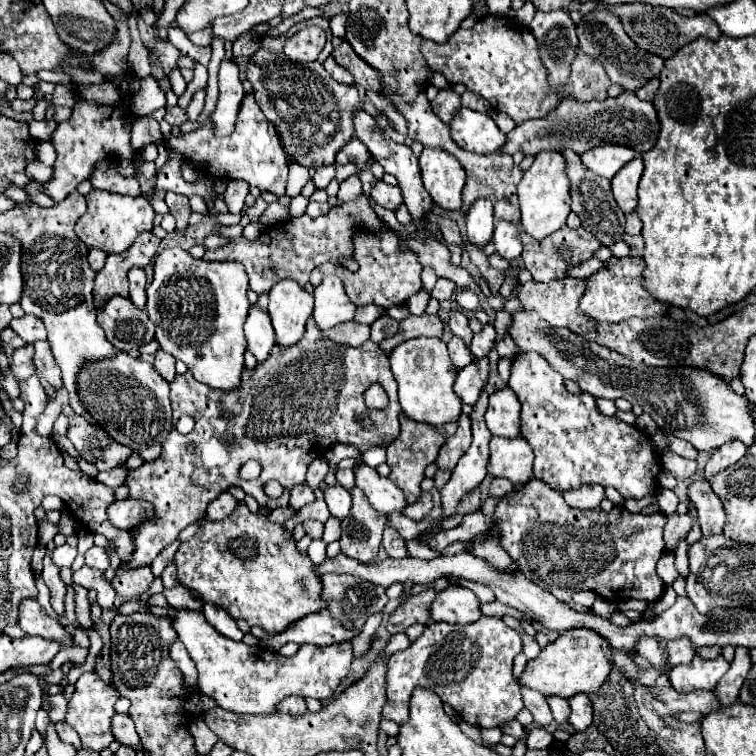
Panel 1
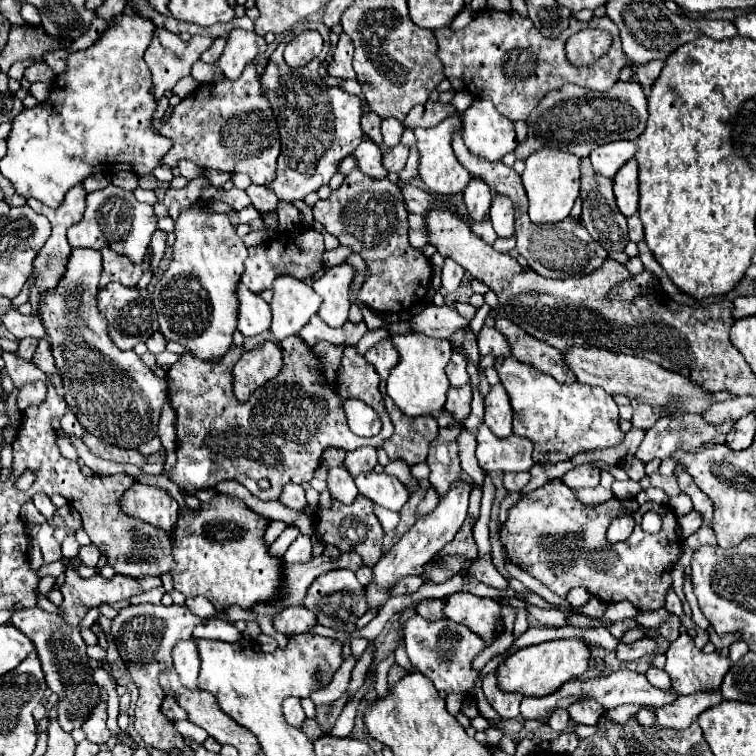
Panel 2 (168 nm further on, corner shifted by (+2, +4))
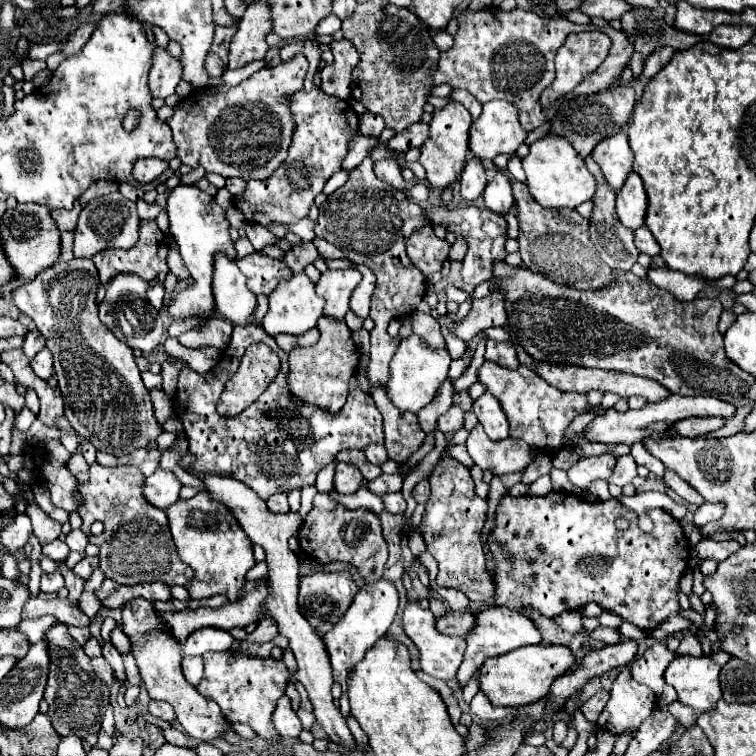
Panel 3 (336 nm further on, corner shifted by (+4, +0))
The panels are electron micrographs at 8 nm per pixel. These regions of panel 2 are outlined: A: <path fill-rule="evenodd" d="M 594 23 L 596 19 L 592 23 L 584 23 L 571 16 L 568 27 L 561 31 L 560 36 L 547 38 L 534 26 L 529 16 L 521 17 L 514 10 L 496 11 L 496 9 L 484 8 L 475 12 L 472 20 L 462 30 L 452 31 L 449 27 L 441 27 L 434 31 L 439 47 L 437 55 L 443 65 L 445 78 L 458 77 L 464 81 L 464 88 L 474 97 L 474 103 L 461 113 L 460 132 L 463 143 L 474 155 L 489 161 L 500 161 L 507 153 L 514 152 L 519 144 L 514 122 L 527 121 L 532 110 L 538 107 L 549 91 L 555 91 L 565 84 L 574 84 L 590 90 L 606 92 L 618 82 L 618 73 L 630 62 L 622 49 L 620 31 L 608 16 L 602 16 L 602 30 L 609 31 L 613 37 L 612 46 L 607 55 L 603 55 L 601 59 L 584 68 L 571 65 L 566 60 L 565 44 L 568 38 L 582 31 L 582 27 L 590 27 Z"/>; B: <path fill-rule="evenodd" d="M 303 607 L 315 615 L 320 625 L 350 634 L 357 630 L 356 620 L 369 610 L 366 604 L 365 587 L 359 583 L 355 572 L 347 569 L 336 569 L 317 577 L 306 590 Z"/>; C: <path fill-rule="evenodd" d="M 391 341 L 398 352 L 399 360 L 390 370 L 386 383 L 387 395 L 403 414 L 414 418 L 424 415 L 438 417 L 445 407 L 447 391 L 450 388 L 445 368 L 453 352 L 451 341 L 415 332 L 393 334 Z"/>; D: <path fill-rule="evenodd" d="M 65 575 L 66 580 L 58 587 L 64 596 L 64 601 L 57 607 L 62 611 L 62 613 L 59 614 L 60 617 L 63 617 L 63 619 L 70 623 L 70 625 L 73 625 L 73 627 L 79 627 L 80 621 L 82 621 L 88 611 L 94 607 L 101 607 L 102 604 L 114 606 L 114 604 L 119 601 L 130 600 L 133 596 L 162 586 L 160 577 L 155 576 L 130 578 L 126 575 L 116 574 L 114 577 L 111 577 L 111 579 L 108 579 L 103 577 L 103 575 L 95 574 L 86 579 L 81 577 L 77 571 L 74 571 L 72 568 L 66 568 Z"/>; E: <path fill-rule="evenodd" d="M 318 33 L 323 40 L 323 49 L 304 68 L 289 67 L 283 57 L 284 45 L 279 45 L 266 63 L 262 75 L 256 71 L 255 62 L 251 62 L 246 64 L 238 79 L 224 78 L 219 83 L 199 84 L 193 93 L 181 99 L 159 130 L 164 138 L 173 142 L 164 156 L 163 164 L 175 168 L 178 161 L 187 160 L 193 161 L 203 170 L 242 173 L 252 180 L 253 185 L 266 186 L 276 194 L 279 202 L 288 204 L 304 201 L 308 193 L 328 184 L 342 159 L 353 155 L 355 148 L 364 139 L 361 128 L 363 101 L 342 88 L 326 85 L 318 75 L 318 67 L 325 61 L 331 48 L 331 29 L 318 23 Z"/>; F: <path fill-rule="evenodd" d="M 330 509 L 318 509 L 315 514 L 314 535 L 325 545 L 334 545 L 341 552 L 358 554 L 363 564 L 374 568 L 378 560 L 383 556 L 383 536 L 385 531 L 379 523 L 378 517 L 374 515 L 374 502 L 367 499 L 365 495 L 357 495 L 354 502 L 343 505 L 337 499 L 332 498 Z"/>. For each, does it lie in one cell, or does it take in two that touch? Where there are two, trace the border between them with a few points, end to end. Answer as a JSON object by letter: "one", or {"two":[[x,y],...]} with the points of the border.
{"A":{"two":[[474,98],[488,99],[499,112],[513,122]]},"B":"one","C":"one","D":"one","E":{"two":[[261,75],[262,91],[271,106],[277,123],[280,144],[275,176],[264,185]]},"F":"one"}

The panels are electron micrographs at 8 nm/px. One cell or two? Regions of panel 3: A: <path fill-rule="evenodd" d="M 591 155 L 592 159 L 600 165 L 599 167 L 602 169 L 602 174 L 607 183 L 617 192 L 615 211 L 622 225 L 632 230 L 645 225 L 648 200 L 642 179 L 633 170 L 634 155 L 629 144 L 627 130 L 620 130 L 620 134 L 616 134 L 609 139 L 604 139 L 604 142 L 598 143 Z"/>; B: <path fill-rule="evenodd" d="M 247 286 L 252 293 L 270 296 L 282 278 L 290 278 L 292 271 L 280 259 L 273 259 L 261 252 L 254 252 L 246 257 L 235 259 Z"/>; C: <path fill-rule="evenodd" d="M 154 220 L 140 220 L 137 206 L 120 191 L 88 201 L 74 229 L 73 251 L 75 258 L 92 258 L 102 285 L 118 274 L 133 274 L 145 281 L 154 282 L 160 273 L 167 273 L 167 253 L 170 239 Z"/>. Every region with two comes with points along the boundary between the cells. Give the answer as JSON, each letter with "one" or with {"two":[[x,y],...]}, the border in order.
{"A":{"two":[[632,169],[624,181],[616,191]]},"B":"one","C":{"two":[[140,220],[138,239],[133,246],[125,249],[108,245],[90,257]]}}

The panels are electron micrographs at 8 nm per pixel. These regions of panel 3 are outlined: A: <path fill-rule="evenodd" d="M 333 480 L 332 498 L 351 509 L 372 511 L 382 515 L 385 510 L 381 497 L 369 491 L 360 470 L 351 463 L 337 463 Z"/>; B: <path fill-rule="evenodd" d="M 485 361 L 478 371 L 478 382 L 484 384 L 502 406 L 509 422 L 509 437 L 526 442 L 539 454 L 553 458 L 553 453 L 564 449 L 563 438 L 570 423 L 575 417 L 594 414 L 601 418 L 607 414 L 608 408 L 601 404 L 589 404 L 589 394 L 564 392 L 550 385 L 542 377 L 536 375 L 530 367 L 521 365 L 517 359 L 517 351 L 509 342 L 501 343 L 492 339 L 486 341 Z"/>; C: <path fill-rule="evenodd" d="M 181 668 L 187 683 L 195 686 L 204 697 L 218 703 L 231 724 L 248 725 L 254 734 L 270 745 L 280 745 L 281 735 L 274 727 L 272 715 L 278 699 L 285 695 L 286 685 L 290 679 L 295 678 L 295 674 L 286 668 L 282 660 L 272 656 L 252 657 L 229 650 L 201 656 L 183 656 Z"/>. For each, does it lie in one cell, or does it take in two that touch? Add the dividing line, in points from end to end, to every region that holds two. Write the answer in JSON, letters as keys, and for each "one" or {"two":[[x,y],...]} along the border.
{"A":{"two":[[363,485],[345,496],[333,490]]},"B":{"two":[[485,361],[492,360],[507,368],[516,368],[520,364]]},"C":{"two":[[201,655],[202,676],[194,685]]}}

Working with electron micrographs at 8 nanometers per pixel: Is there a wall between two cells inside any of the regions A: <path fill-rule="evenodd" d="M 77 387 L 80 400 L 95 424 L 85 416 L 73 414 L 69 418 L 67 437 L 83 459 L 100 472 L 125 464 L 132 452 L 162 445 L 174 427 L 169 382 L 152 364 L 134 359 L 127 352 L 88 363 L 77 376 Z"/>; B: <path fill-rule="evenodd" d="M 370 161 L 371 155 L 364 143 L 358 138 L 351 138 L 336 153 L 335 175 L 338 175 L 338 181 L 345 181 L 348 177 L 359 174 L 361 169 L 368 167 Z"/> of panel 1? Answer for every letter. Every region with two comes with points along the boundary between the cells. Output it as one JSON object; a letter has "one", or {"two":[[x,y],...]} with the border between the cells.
{"A":{"two":[[95,424],[102,427],[115,440],[127,445],[133,451]]},"B":{"two":[[335,163],[353,161],[360,169]]}}

